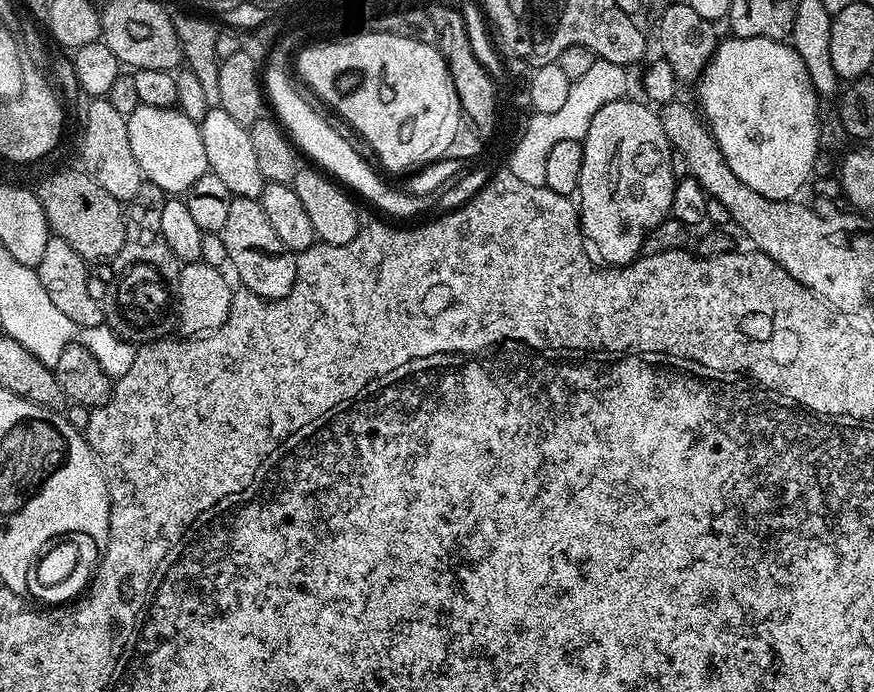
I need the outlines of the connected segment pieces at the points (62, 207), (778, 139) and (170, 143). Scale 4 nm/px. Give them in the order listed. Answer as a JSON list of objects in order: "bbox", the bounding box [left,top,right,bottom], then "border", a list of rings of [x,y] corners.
[{"bbox":[38,172,124,261],"border":[[[56,172],[41,182],[38,195],[51,235],[70,242],[83,260],[111,261],[120,253],[124,245],[124,208],[87,172]]]},{"bbox":[695,36,820,200],"border":[[[732,36],[727,39],[721,39],[717,43],[715,54],[709,60],[708,65],[704,67],[704,73],[701,74],[695,85],[695,88],[697,87],[696,92],[700,95],[699,111],[706,121],[708,129],[712,131],[712,137],[718,142],[718,146],[722,150],[722,158],[726,158],[726,166],[730,166],[730,170],[734,170],[734,174],[738,174],[738,178],[742,178],[742,182],[746,182],[746,186],[750,186],[750,190],[758,190],[758,194],[771,200],[792,200],[795,197],[795,192],[804,183],[809,183],[810,177],[808,178],[808,175],[811,174],[812,167],[816,164],[816,155],[820,152],[820,108],[816,105],[818,95],[811,82],[810,74],[791,43],[783,40],[771,40],[770,38],[738,38]]]},{"bbox":[126,104,208,194],"border":[[[140,104],[134,114],[126,117],[128,133],[130,134],[130,150],[134,150],[134,158],[138,162],[140,171],[144,173],[147,183],[158,186],[165,194],[184,194],[191,188],[192,183],[208,171],[206,149],[202,146],[202,134],[199,123],[176,108],[159,108]]]}]

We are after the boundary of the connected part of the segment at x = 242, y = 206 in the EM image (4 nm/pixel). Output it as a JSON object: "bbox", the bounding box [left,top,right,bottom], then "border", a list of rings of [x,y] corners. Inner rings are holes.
{"bbox":[218,196,296,300],"border":[[[241,196],[232,199],[226,226],[219,232],[218,240],[224,243],[224,252],[243,287],[267,300],[281,300],[290,294],[296,277],[296,256],[274,234],[259,200]]]}

